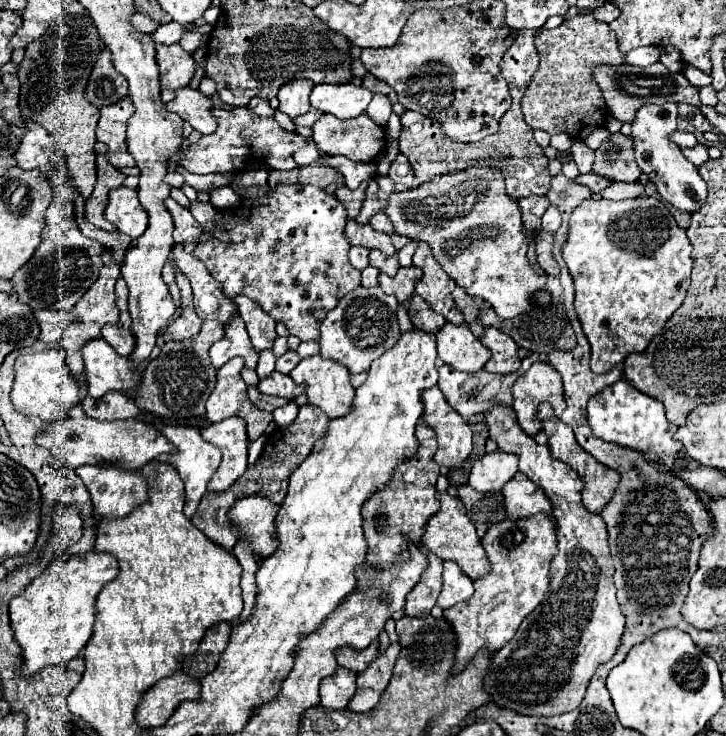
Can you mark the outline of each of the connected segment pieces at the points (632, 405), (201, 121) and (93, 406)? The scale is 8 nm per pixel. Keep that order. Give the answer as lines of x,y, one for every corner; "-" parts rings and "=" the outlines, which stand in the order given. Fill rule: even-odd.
619,379
589,399
587,421
595,437
641,453
655,453
661,461
675,457
683,449
683,445
675,439
677,427
665,419
663,403
637,391
625,379
=
183,87
177,91
177,97
167,105
169,111
181,115
187,123
193,125
199,133
211,133
217,129
217,119
213,117
213,105
207,95
203,95
199,89
=
105,393
103,397
99,399
93,399
93,397
85,397
85,401
81,403
83,411
89,415
89,417
95,417
95,419
131,419
131,417
137,417
139,415
139,407
133,399
129,399
127,395
123,393

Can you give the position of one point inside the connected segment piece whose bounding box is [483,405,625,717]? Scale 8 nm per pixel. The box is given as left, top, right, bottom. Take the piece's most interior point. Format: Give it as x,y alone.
544,670

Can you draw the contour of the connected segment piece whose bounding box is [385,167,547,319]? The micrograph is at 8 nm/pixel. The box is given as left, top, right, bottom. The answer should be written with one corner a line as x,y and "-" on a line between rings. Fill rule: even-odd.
469,167
463,171
445,173
425,185
419,185
417,189
393,193
385,215
393,221
397,235
425,241
433,249
433,255
443,271
471,297
491,301
491,307
503,319
513,319
529,311
533,307
533,293
543,289
547,281
547,273
537,273
527,259
529,239
523,233
521,209
517,201
507,195
503,173
495,167

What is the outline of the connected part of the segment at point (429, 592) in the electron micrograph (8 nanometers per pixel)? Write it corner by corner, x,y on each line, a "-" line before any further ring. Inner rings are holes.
429,553
427,561
429,561
429,565
423,571
419,583
407,595
405,613
409,617
427,617
431,613
431,609
435,607
441,585
443,585
443,581
441,581
443,561
435,553

